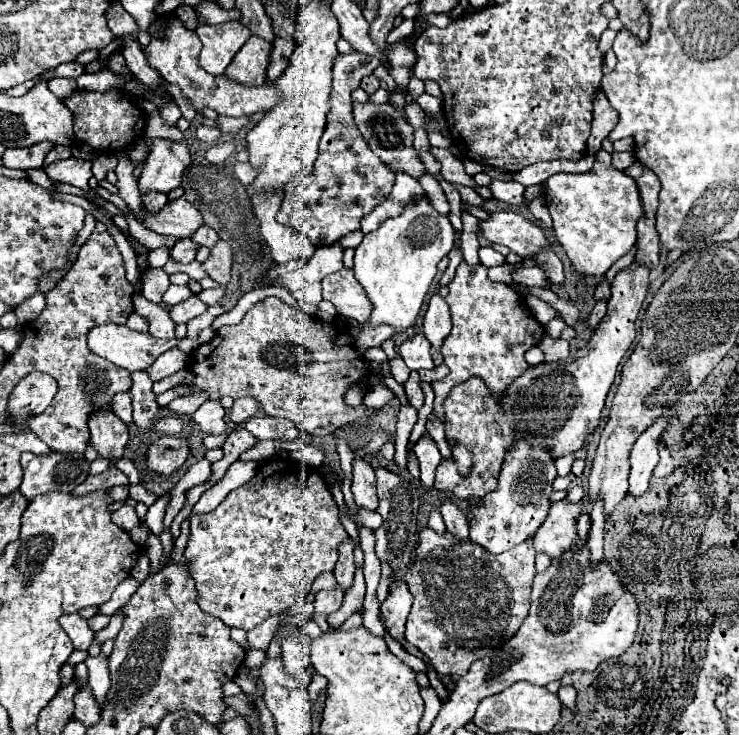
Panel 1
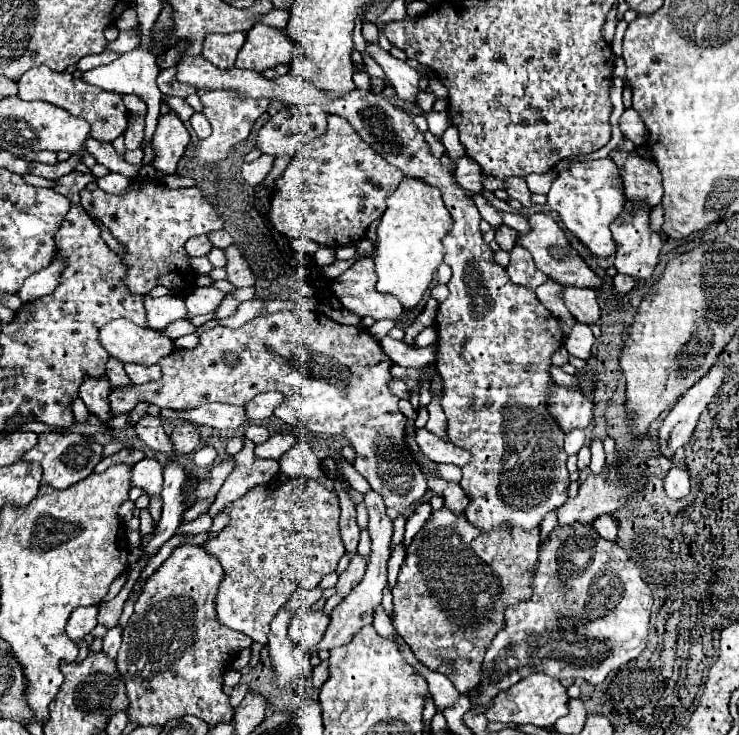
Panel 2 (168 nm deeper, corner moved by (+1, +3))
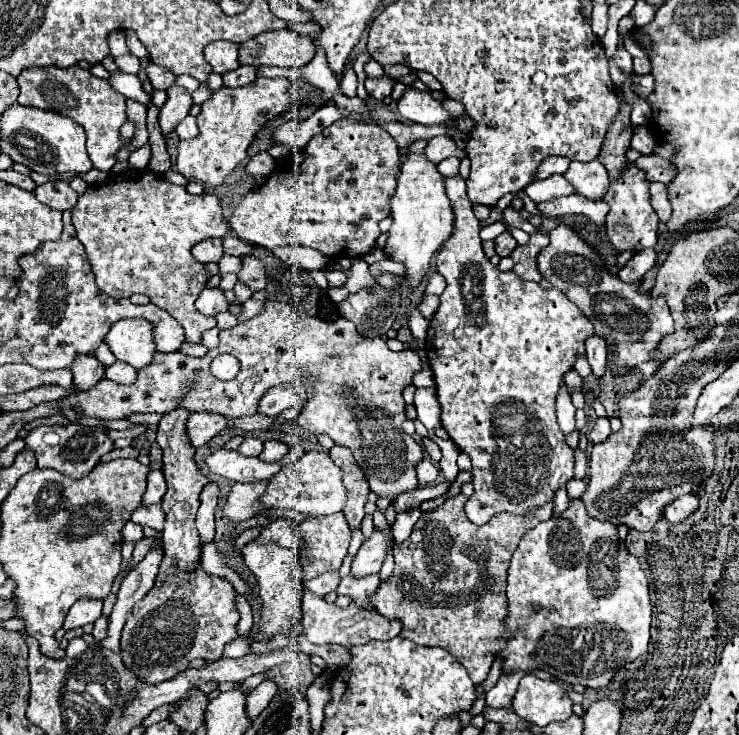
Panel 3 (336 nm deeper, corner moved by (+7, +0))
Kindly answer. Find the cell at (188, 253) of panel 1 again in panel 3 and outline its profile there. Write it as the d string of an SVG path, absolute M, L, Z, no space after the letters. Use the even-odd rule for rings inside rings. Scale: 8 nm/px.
M204 239L202 243L196 243L192 247L192 255L196 261L200 263L210 263L210 261L218 261L224 251L222 251L222 241L220 239Z

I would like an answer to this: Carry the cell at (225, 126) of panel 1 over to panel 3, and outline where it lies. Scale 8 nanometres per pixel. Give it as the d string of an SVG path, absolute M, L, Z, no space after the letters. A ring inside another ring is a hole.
M258 77L252 85L244 85L244 87L236 87L236 89L220 87L218 91L212 93L212 97L208 101L202 103L202 111L196 117L198 119L198 127L200 127L200 135L178 145L178 159L176 159L178 171L188 181L220 185L226 179L226 175L246 157L246 149L252 143L252 139L254 139L256 131L260 129L260 125L264 125L266 121L270 121L278 113L290 111L294 105L296 105L296 91L292 89L292 79Z

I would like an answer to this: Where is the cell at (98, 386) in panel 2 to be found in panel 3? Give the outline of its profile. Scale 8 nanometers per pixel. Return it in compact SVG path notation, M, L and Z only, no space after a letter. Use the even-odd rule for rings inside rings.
M78 355L70 369L74 375L74 387L78 391L88 391L96 387L96 383L104 377L104 371L106 371L102 363L96 363L94 355Z

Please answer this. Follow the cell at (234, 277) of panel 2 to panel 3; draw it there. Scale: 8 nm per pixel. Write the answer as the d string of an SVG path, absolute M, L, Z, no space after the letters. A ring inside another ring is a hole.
M252 255L240 257L242 259L242 269L238 271L238 281L244 283L248 289L252 291L260 291L266 285L266 273L264 273L264 265L254 259Z

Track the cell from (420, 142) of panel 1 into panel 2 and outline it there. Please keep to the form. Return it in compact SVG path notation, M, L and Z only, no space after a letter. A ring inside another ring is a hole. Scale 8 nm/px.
M429 131L424 134L424 137L427 144L430 146L432 154L436 158L441 158L445 151L445 147L441 142L441 138L434 136Z

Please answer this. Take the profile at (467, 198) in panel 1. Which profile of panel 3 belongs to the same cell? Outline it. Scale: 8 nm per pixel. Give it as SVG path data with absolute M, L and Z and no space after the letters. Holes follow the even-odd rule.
M540 231L532 233L530 235L530 241L526 245L518 245L514 251L512 251L512 261L514 261L514 273L520 277L520 279L528 279L528 281L540 281L542 275L538 273L536 269L536 255L540 253L540 247L544 247L548 243L548 237Z

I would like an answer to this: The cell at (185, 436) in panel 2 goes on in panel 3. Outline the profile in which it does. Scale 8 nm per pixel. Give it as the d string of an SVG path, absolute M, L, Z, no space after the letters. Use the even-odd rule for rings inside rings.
M190 413L186 421L186 435L192 447L200 447L226 427L228 419L216 413Z

